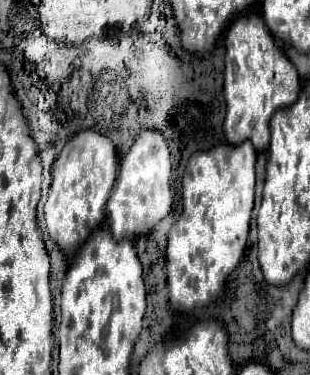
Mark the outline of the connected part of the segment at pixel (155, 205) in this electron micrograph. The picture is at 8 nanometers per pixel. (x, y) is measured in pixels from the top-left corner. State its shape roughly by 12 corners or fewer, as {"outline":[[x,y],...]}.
{"outline":[[142,129],[108,199],[114,239],[150,233],[174,201],[170,149]]}

